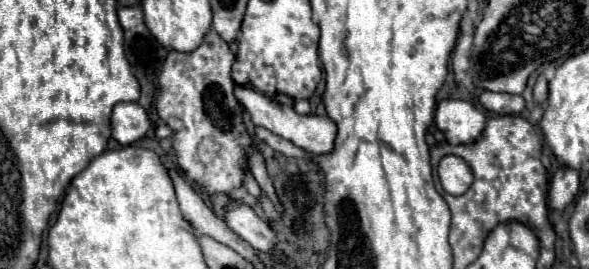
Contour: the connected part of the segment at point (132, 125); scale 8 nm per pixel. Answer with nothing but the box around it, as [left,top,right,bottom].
[111,103,151,145]

